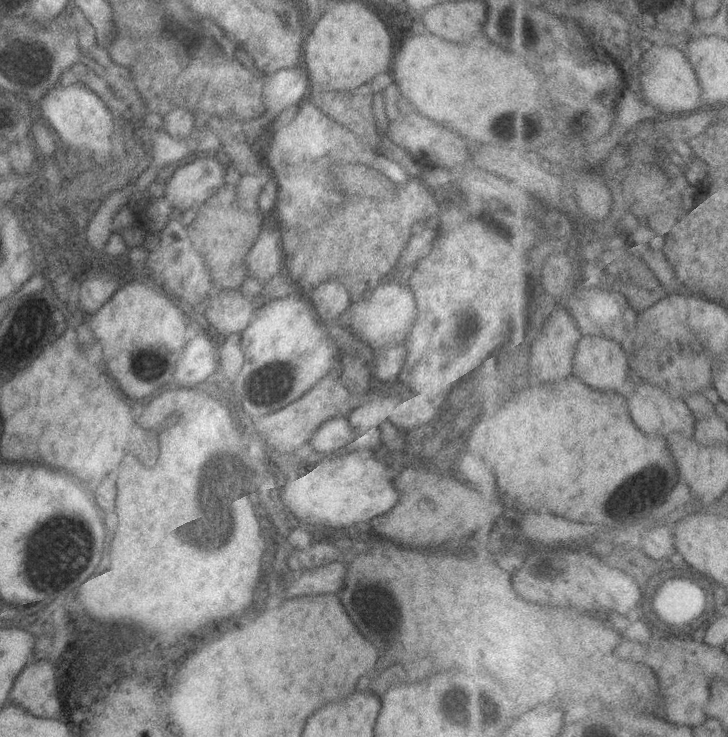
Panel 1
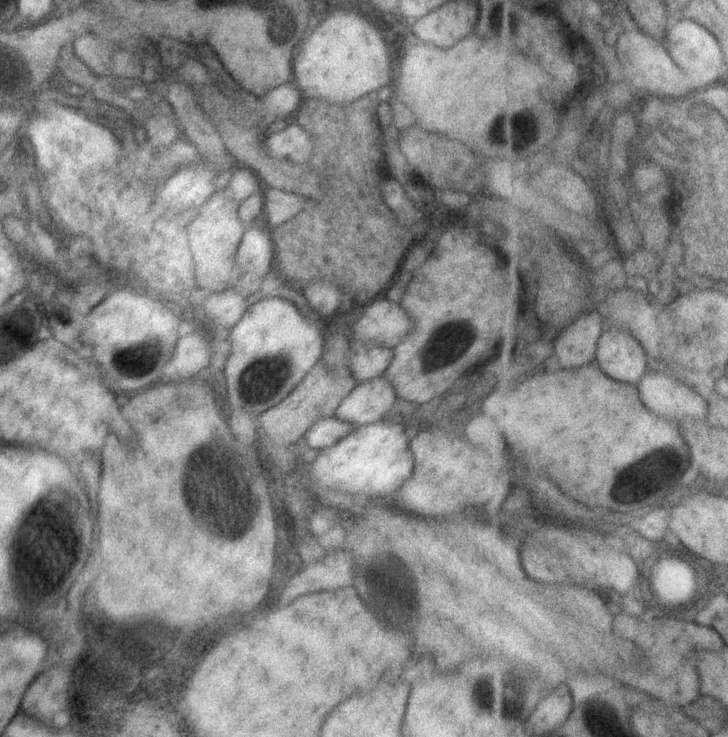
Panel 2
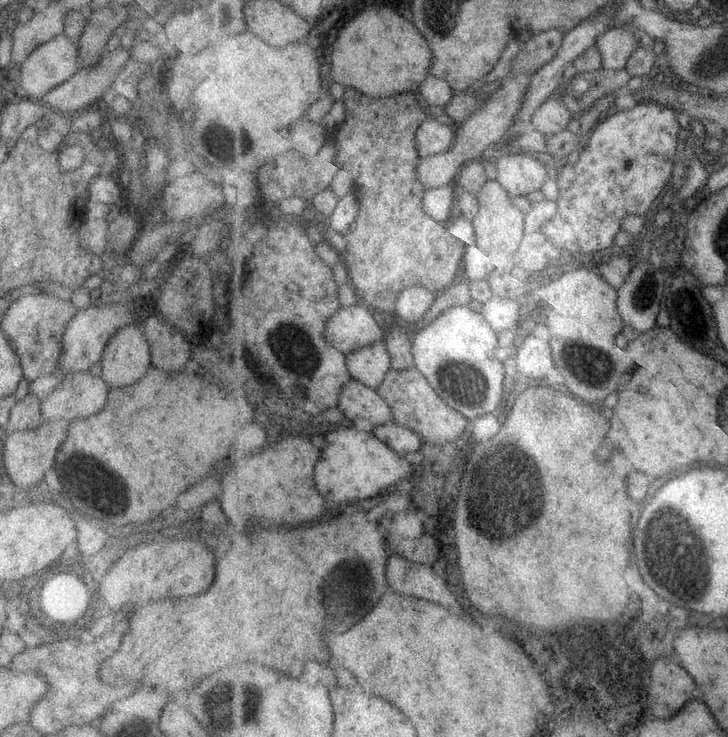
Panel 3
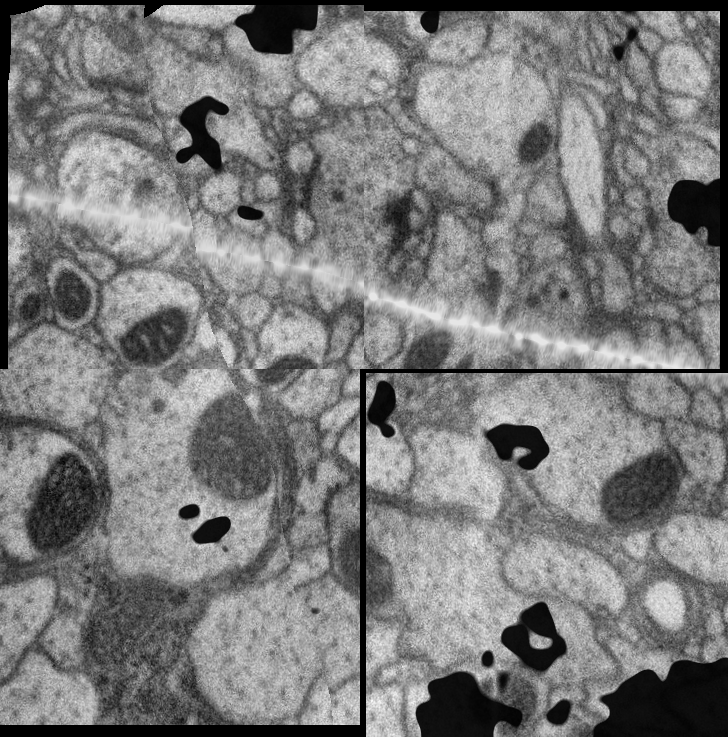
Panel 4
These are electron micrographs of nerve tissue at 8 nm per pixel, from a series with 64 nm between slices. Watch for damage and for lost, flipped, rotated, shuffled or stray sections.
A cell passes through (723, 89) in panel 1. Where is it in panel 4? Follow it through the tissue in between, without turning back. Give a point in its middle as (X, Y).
(679, 69)

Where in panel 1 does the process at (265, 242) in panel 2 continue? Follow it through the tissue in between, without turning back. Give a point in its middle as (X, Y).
(262, 260)

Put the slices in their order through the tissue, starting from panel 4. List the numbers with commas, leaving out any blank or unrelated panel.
4, 3, 2, 1

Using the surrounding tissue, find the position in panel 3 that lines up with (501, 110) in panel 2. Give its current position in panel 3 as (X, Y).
(243, 124)

